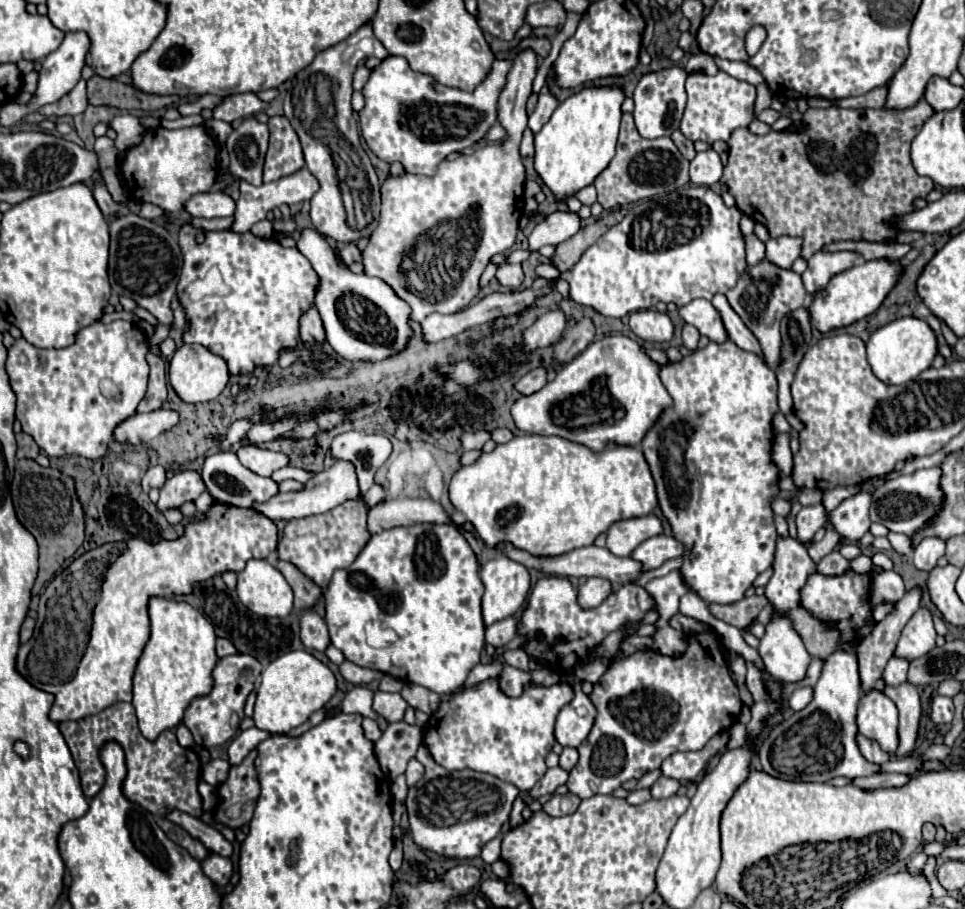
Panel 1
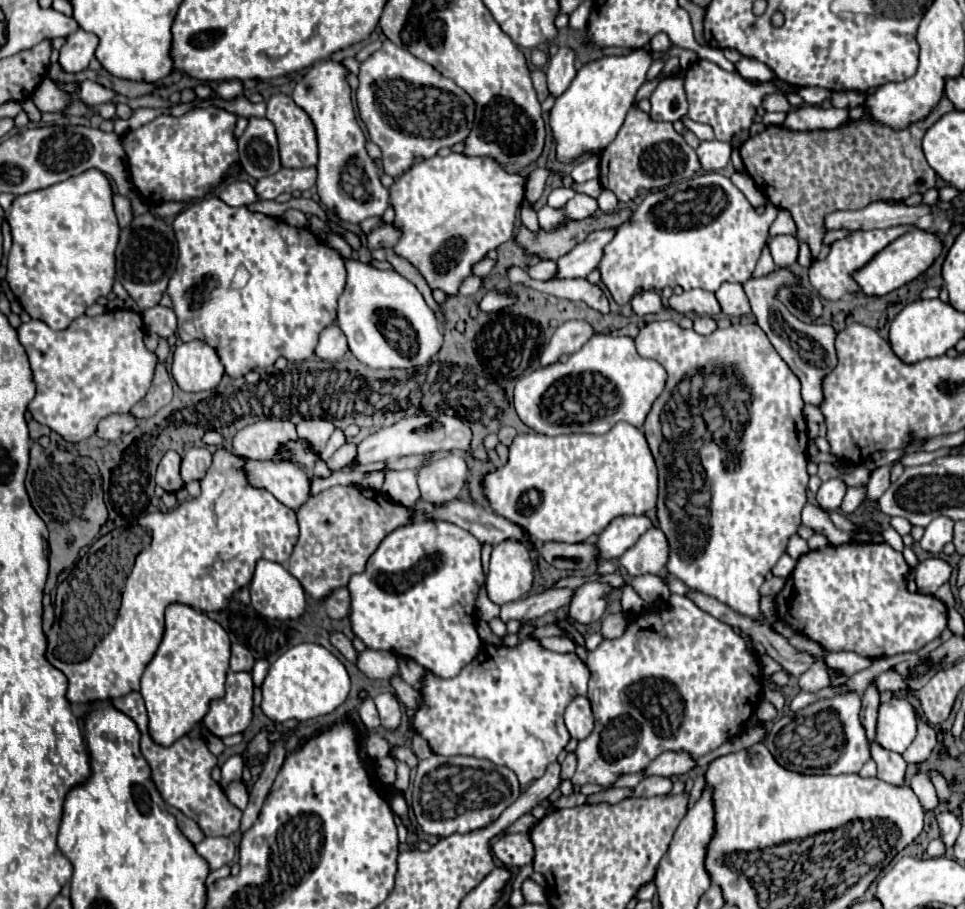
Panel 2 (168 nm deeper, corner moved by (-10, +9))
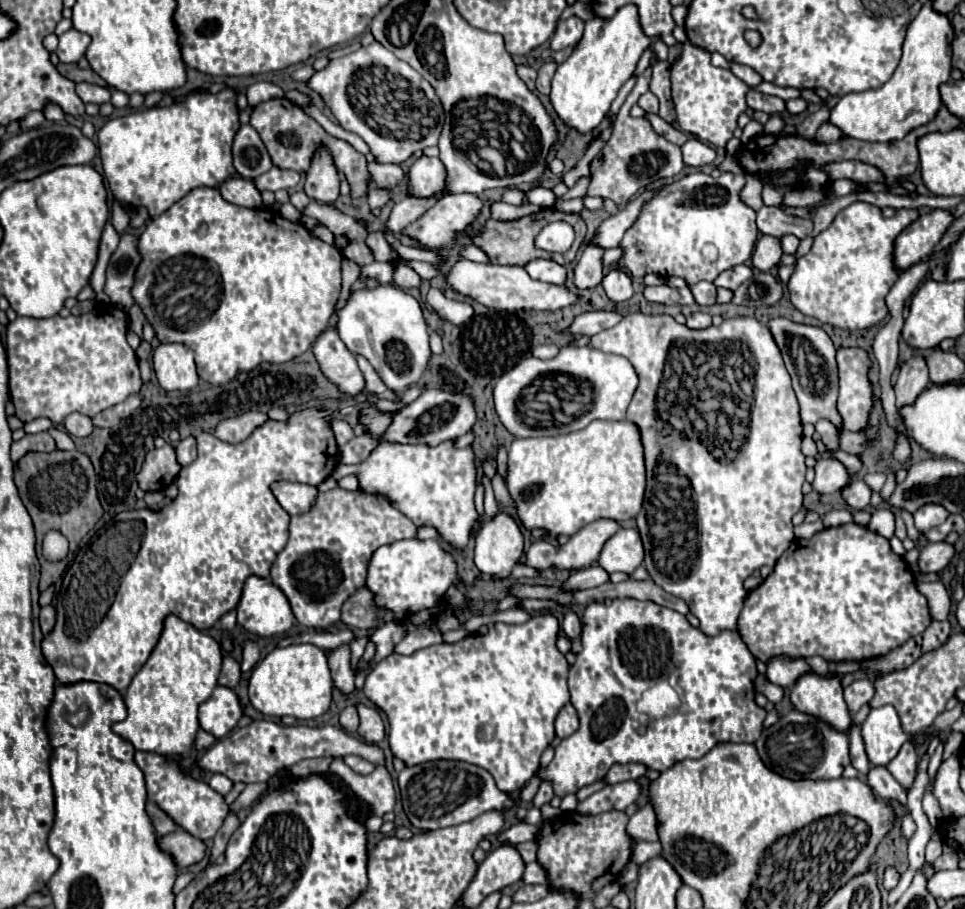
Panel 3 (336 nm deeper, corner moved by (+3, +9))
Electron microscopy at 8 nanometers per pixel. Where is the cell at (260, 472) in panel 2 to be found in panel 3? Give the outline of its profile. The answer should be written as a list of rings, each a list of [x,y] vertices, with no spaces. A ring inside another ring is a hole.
[[[277,480],[271,484],[271,490],[281,504],[281,508],[287,514],[301,514],[311,508],[317,496],[317,488],[309,484],[299,484],[299,482],[289,482],[289,480]]]

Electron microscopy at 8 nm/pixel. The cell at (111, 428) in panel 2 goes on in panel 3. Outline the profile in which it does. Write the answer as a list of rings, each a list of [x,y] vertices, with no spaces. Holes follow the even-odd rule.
[[[69,414],[67,420],[65,420],[65,428],[71,436],[77,436],[77,438],[87,438],[93,434],[95,426],[91,422],[89,416],[83,416],[83,414]]]

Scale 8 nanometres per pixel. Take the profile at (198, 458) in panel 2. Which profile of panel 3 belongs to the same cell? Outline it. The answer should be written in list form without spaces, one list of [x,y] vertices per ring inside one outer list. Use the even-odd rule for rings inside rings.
[[[183,438],[179,446],[175,448],[177,452],[177,462],[179,466],[189,466],[197,458],[197,448],[195,448],[195,438]]]

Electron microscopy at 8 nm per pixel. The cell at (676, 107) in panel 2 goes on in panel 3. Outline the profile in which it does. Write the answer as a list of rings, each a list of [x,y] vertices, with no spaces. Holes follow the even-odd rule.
[[[645,92],[641,98],[639,98],[639,106],[647,112],[647,114],[657,114],[659,112],[659,100],[655,94],[651,92]]]

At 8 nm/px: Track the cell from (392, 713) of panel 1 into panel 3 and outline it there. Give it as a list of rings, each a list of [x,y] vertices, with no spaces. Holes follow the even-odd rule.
[[[357,704],[357,710],[359,710],[359,718],[361,718],[359,736],[369,744],[381,742],[385,738],[385,724],[383,724],[383,718],[379,716],[377,708]]]

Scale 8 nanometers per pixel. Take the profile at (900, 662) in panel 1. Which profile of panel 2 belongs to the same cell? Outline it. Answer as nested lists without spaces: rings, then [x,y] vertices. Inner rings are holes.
[[[886,670],[882,672],[876,680],[874,680],[878,692],[886,692],[886,690],[900,690],[906,688],[906,684],[902,682],[902,678],[898,678],[898,674],[894,674],[894,670]]]

